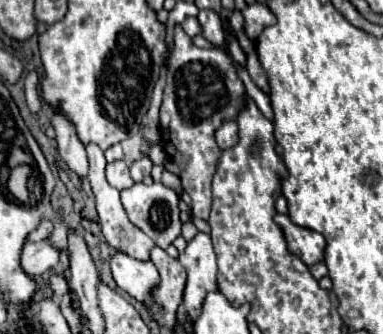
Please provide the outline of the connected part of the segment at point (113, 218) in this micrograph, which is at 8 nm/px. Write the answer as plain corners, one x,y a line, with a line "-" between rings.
87,144
85,148
87,148
87,156
89,156
89,182
91,182
91,188
93,188
93,194
95,194
99,226
101,226
101,232
103,232
107,244
115,250
129,252
129,256
133,256
137,260
149,260
149,252
155,246
155,242
139,226
135,226
129,220
125,208
121,206
119,190
109,186
109,182
105,180
105,156
103,156
103,152
97,148
97,144

